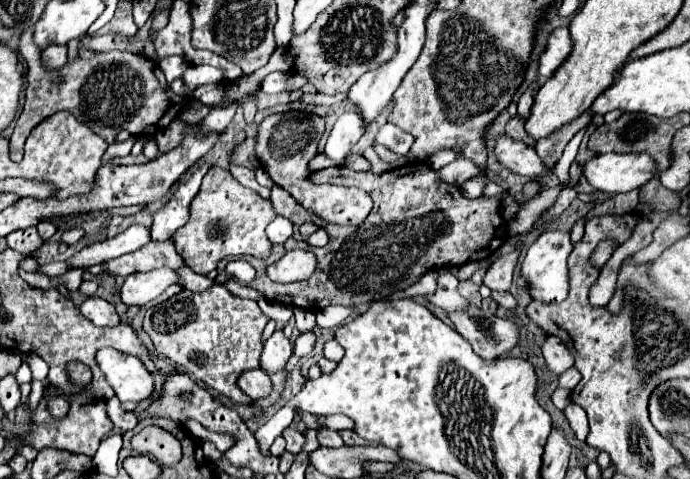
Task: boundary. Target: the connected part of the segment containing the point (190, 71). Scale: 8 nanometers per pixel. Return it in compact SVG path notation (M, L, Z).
M188 66L186 72L182 74L182 80L186 84L188 90L196 90L198 86L204 86L204 84L218 84L222 80L222 74L218 68L212 68L212 66Z

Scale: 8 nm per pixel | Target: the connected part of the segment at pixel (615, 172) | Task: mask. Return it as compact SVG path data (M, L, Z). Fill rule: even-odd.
M600 154L588 164L584 164L586 180L606 192L620 194L640 188L648 180L660 174L658 164L648 154Z

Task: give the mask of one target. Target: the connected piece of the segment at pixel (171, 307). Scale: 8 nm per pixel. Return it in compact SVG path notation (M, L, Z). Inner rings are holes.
M216 284L206 292L182 290L170 300L148 308L144 330L152 338L158 354L178 364L208 388L216 388L218 394L228 396L232 402L250 404L252 400L236 388L236 380L240 372L260 366L260 336L268 320L270 318L260 310L258 302L236 298L224 286Z

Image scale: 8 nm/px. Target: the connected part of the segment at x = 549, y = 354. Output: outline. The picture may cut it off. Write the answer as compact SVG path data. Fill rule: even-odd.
M548 336L544 346L542 346L542 352L544 352L544 358L546 358L546 364L548 368L554 372L554 374L562 374L566 368L572 368L574 366L574 356L572 352L568 350L568 346L558 338L558 336Z

